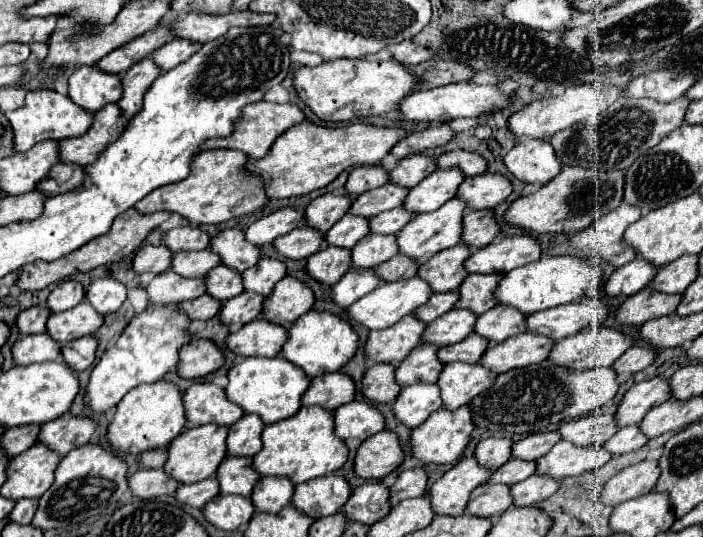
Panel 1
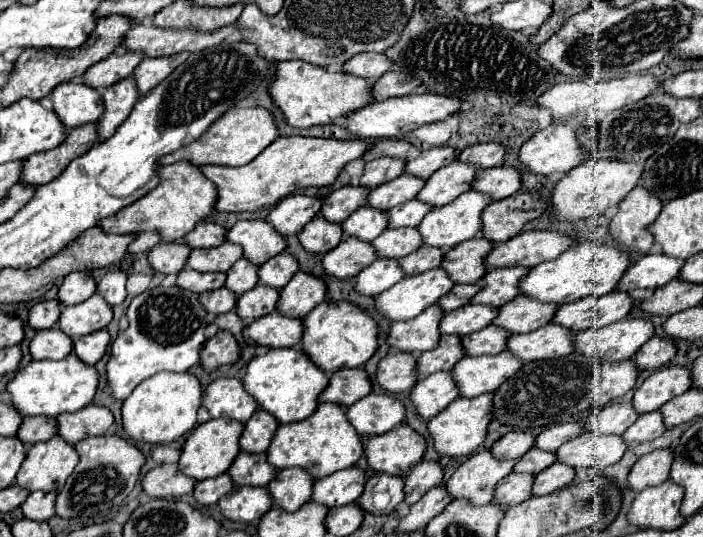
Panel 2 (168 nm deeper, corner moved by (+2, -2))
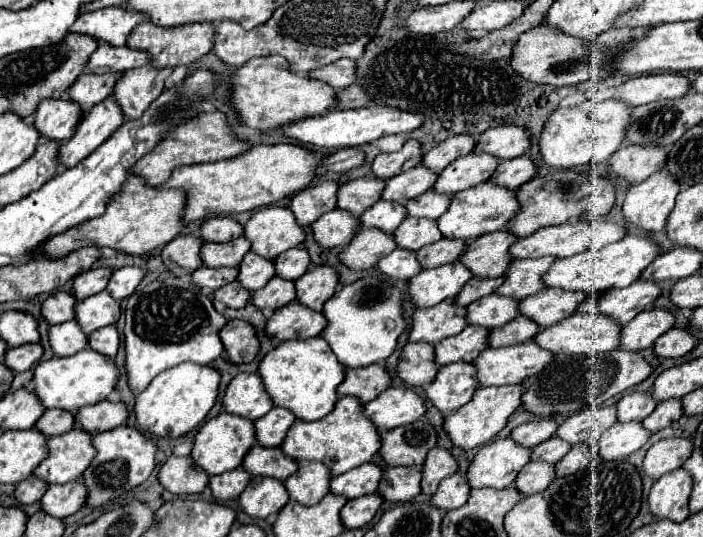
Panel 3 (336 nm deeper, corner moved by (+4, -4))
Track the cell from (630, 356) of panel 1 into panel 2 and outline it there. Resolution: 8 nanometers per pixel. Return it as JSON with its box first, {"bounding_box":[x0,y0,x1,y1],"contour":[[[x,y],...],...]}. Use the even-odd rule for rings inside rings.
{"bounding_box":[634,337,676,369],"contour":[[[652,337],[636,355],[634,361],[640,369],[660,369],[666,363],[670,363],[676,355],[676,343],[672,339],[664,339],[664,337]]]}

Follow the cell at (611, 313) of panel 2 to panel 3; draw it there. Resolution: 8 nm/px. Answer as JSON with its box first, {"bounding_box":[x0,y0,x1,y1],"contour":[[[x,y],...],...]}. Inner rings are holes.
{"bounding_box":[578,283,660,325],"contour":[[[632,283],[624,289],[614,289],[598,295],[596,299],[588,297],[578,305],[578,313],[602,313],[616,321],[618,325],[628,323],[640,311],[644,311],[656,297],[660,287],[656,283]]]}

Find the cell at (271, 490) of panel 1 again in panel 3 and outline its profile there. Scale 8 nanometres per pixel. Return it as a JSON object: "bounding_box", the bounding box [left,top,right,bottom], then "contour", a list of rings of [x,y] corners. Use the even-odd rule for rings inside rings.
{"bounding_box":[284,461,332,505],"contour":[[[318,461],[300,463],[298,471],[284,481],[284,487],[292,501],[300,505],[316,505],[328,493],[330,477],[332,473]]]}

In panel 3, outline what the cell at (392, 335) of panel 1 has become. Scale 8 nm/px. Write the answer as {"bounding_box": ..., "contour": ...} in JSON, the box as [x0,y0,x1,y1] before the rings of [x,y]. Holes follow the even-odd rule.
{"bounding_box":[408,301,466,343],"contour":[[[442,301],[430,309],[418,309],[412,315],[412,327],[408,333],[410,343],[440,343],[442,339],[448,339],[452,335],[458,335],[464,327],[466,309],[456,307],[450,301]]]}

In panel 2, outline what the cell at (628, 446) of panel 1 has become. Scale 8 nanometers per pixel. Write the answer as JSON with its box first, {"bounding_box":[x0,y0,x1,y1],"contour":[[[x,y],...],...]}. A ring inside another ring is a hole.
{"bounding_box":[622,411,666,445],"contour":[[[652,411],[652,413],[640,415],[638,421],[632,427],[628,427],[622,437],[630,445],[636,445],[636,443],[642,443],[642,441],[652,441],[652,439],[660,437],[664,431],[666,431],[666,425],[664,425],[662,413],[660,411]]]}

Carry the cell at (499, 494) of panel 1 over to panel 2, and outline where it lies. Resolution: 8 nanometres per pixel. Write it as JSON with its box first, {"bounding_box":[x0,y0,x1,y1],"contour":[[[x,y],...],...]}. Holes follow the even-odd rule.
{"bounding_box":[494,473,534,507],"contour":[[[510,473],[496,487],[494,501],[504,505],[504,507],[522,503],[528,497],[532,497],[532,483],[534,483],[534,475],[532,473]]]}

